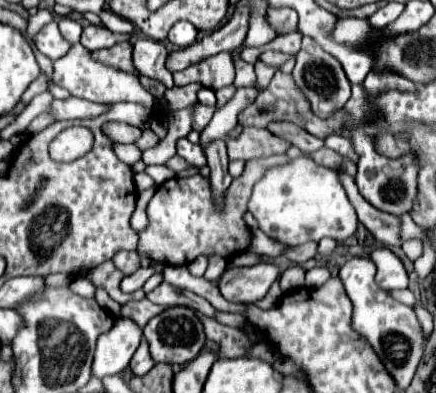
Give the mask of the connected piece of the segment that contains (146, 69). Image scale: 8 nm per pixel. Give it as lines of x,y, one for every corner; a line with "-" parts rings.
138,39
134,41
132,49
132,65
138,71
138,75
156,77
156,65
166,65
168,51
162,43
154,39

